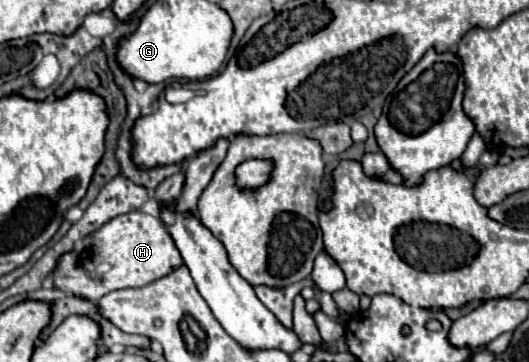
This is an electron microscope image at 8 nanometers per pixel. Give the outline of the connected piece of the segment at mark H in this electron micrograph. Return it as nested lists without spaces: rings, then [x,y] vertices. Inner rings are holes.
[[[142,211],[126,213],[122,217],[108,221],[106,225],[102,225],[102,229],[96,229],[88,237],[86,249],[86,257],[82,257],[82,251],[72,249],[70,253],[64,253],[58,259],[52,271],[54,289],[72,293],[80,299],[98,301],[100,297],[116,289],[144,287],[168,275],[174,267],[182,265],[182,257],[160,219],[146,215]]]

